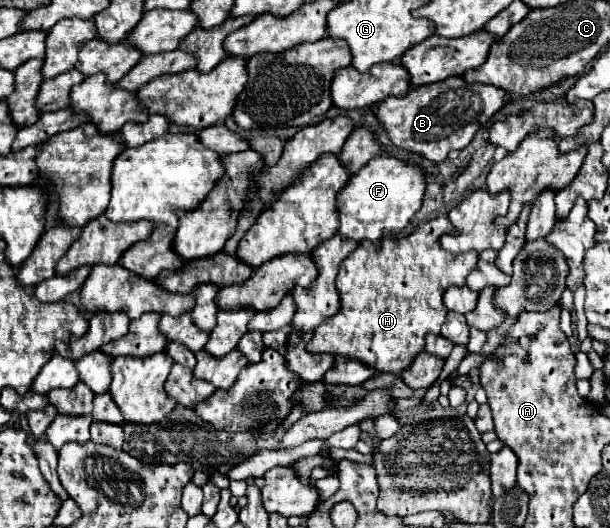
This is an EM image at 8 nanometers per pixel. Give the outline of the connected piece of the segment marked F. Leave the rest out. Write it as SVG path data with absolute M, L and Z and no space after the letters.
M378 155L370 159L348 183L338 191L338 217L342 237L354 239L358 243L372 241L376 247L382 237L390 231L402 231L412 215L420 209L424 195L424 175L420 167L408 165L396 157Z

